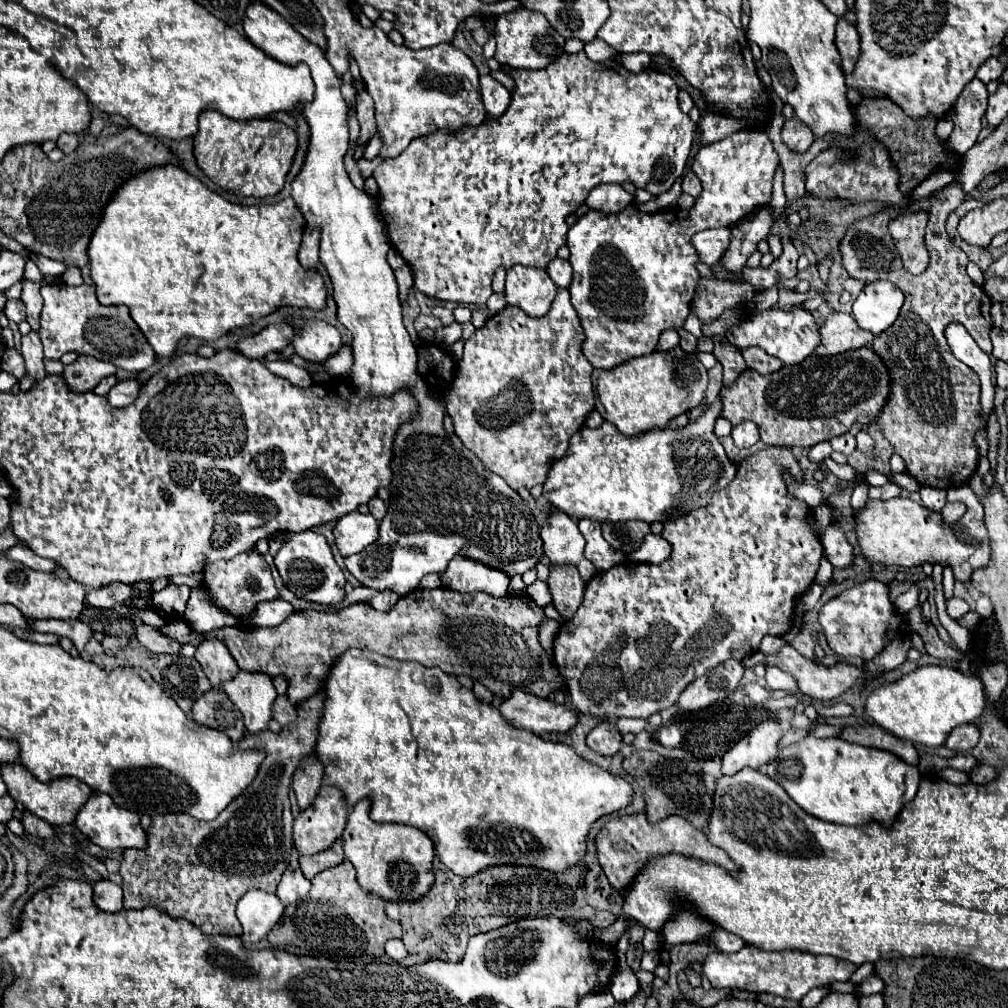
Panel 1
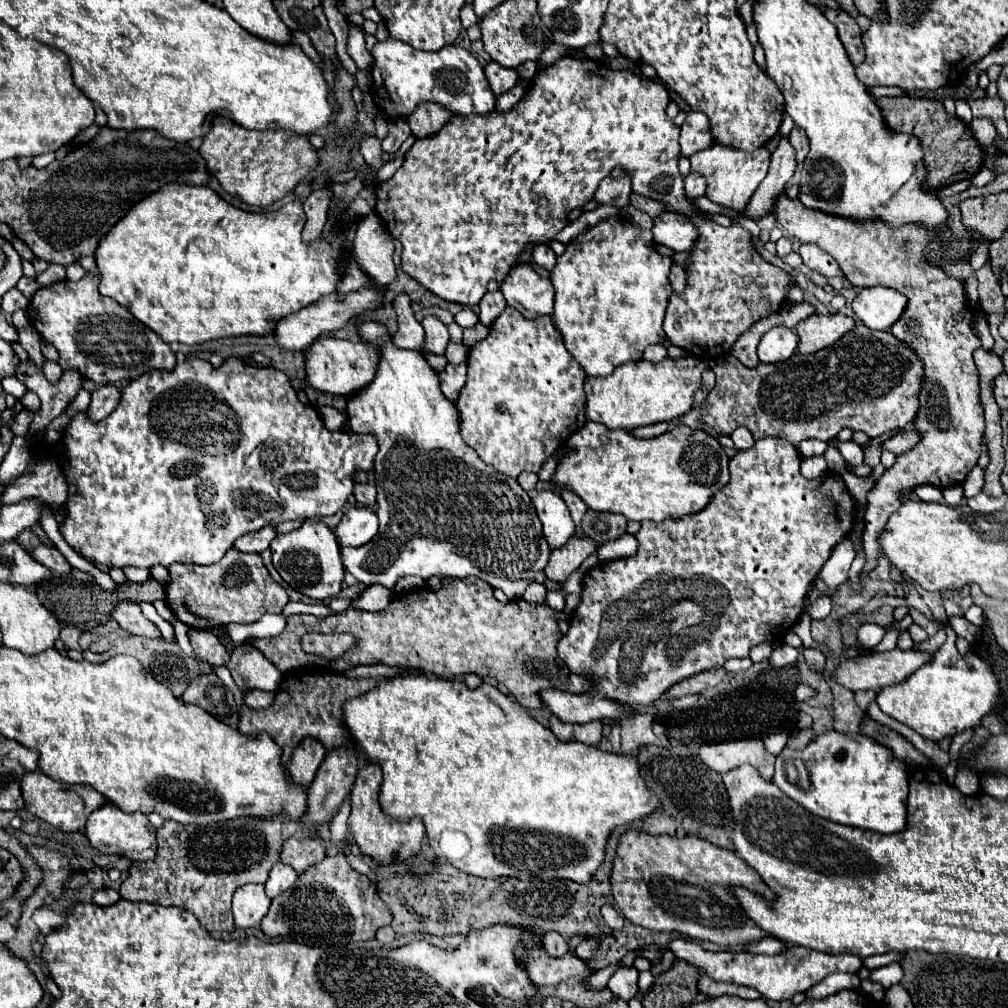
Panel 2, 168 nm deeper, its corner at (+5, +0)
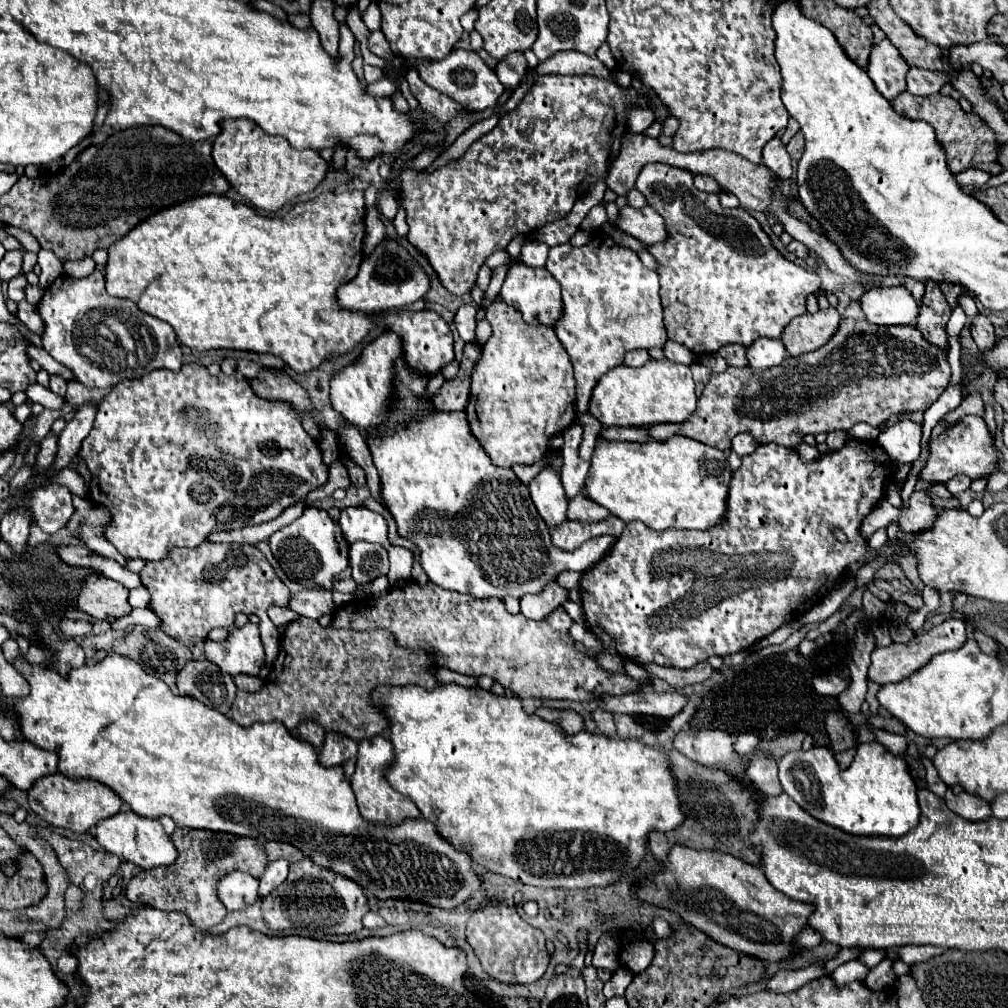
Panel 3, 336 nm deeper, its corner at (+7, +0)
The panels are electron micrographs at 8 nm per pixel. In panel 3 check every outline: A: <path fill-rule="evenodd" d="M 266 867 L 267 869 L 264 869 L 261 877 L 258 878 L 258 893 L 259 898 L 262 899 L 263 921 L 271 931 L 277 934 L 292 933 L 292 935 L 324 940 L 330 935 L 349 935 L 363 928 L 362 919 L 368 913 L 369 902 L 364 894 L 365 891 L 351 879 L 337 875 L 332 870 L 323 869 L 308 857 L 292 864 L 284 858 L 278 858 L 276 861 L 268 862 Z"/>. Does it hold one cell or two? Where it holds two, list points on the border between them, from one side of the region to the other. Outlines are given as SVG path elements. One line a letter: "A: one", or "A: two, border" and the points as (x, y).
A: two, border (290, 864), (285, 878), (261, 898)

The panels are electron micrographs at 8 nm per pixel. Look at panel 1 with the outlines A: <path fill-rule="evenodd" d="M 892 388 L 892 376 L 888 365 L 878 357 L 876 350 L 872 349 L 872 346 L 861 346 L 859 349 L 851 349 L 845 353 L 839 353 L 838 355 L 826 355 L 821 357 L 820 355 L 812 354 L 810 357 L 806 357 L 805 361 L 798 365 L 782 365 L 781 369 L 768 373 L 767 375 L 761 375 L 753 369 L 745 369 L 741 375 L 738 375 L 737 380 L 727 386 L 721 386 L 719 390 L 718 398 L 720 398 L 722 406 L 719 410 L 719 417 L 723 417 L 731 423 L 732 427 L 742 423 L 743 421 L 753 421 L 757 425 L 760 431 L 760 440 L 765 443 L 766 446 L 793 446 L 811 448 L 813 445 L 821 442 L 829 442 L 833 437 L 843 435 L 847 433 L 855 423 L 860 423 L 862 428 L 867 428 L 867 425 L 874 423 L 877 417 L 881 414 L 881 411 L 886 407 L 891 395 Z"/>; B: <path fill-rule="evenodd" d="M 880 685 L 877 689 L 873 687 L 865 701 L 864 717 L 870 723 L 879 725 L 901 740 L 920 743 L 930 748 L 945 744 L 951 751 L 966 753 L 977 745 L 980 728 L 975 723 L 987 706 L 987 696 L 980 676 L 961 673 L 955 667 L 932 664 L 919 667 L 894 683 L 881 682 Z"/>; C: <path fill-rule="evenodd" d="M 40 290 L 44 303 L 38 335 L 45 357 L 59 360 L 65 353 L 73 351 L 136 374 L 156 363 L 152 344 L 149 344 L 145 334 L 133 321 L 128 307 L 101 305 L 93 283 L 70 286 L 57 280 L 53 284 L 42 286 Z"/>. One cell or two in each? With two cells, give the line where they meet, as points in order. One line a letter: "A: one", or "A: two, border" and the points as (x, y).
A: one
B: two, border (974, 723), (969, 722), (958, 725), (946, 737), (944, 743)
C: one

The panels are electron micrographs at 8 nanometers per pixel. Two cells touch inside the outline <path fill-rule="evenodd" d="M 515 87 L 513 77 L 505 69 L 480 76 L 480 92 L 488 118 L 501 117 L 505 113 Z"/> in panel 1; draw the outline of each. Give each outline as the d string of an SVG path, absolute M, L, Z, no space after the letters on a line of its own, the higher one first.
M502 69L499 71L492 71L490 72L490 75L492 75L496 81L500 81L503 86L506 86L510 92L515 91L516 85L514 83L514 79L511 77L511 74L508 74L507 70Z
M490 74L480 76L480 92L488 118L501 117L511 104L512 92Z

